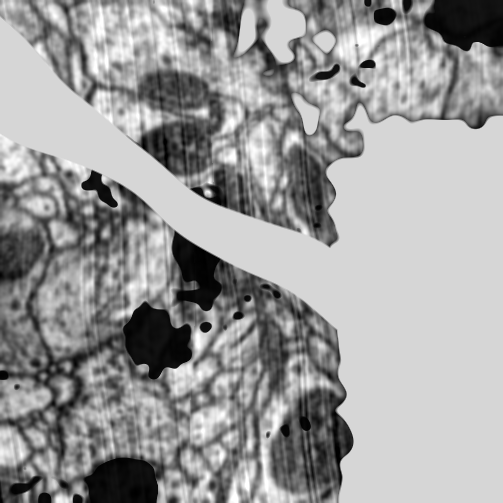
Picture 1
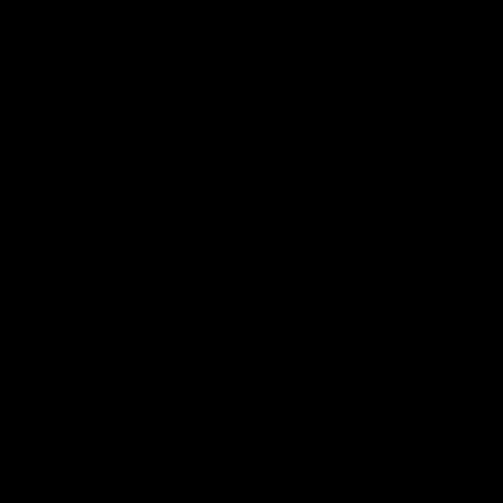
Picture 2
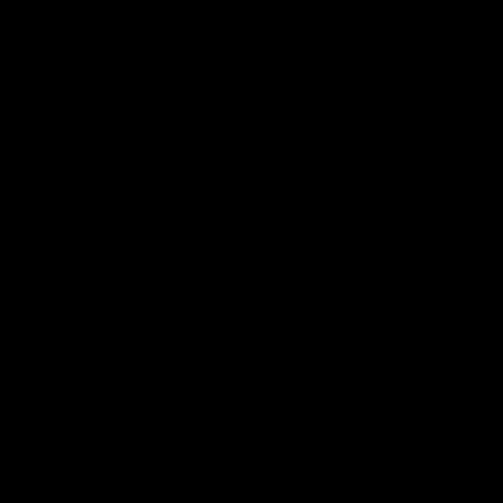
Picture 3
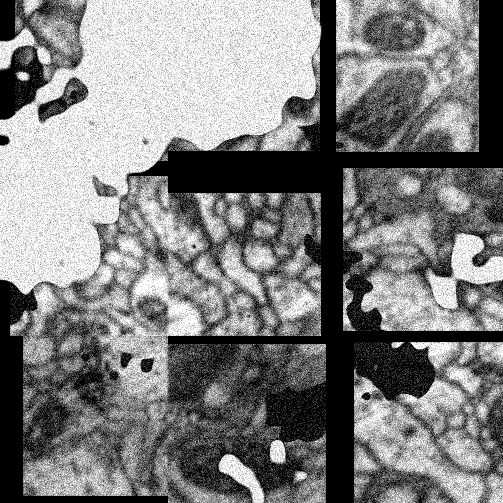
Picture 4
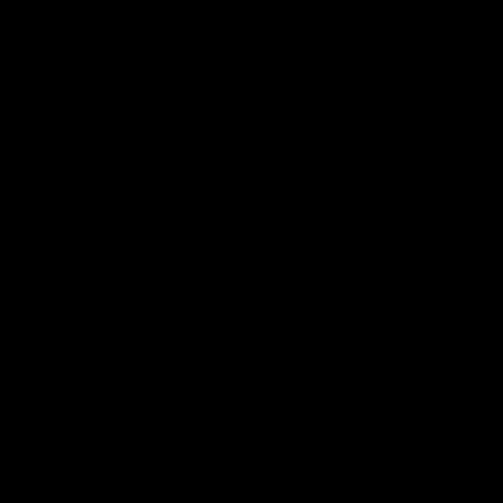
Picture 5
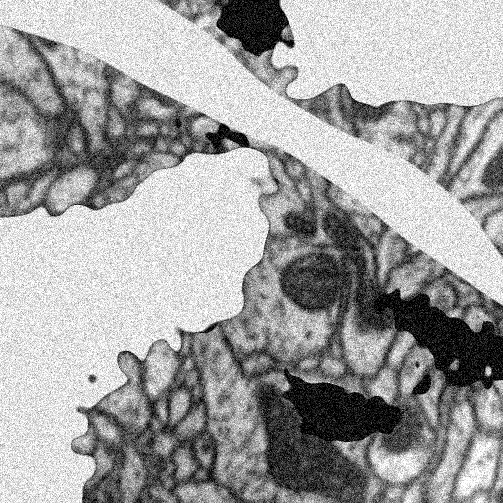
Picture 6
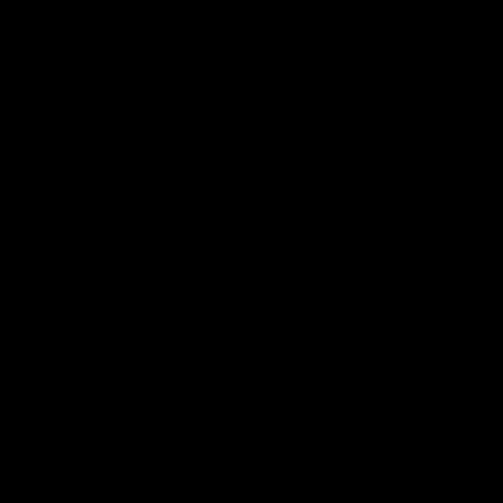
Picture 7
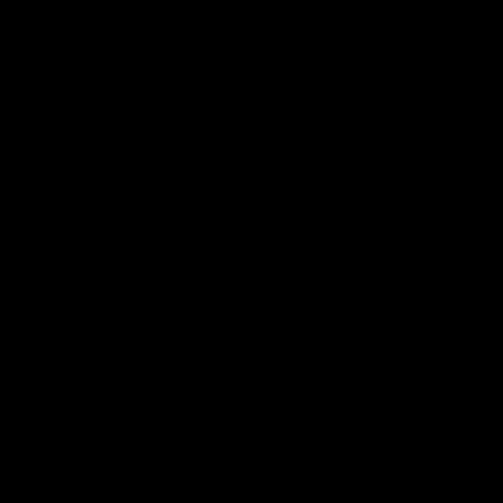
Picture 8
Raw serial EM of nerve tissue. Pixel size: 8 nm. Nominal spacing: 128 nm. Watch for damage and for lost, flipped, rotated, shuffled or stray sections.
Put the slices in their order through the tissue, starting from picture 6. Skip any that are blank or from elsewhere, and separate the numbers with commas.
6, 4, 1

